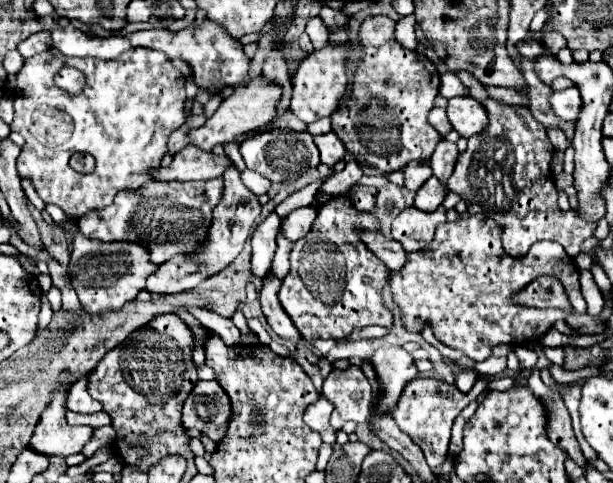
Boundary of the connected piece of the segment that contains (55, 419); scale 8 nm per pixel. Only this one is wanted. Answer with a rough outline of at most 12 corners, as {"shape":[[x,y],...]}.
{"shape":[[61,370],[29,446],[47,456],[71,456],[93,428],[65,420],[69,370]]}

